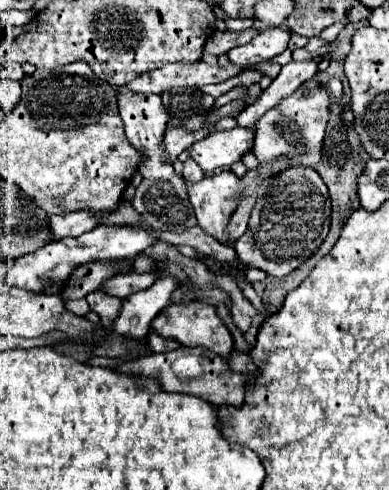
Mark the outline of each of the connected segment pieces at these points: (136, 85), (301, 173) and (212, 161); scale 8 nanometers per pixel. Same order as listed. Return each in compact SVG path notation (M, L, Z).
M203 60L195 64L167 64L157 70L149 70L147 74L141 74L133 82L127 84L127 88L135 92L151 92L151 94L163 94L165 90L177 88L177 86L203 86L203 84L219 84L225 82L247 68L227 64L227 66L209 66Z
M293 166L279 172L267 186L265 194L257 198L247 232L233 244L233 248L243 264L259 268L269 276L283 278L313 256L323 244L329 232L329 216L329 192L321 176L309 166Z
M235 126L233 130L225 132L213 132L205 136L203 140L195 142L189 152L191 158L205 170L213 172L215 168L229 168L231 164L239 162L243 154L247 154L253 148L255 132Z

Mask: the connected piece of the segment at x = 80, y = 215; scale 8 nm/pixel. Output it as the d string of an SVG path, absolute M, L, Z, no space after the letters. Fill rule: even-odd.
M87 210L49 218L49 234L55 240L65 238L65 236L81 236L83 232L87 232L95 226L97 226L97 222L91 220L91 212L87 212Z

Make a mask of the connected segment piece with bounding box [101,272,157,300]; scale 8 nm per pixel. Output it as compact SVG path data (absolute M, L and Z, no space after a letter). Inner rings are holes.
M143 272L143 274L117 274L115 278L111 278L111 282L105 282L101 288L107 290L111 296L117 296L117 298L127 298L135 292L141 292L141 290L147 290L153 282L157 280L157 276L153 272Z

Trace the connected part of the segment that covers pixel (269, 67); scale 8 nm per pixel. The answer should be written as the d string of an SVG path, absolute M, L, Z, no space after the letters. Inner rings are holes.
M265 60L265 62L255 64L255 68L253 68L253 70L259 70L263 76L267 76L267 78L275 80L275 78L277 78L277 74L279 74L279 70L281 70L281 66L279 66L279 64L275 64L275 62L271 62L271 60Z

